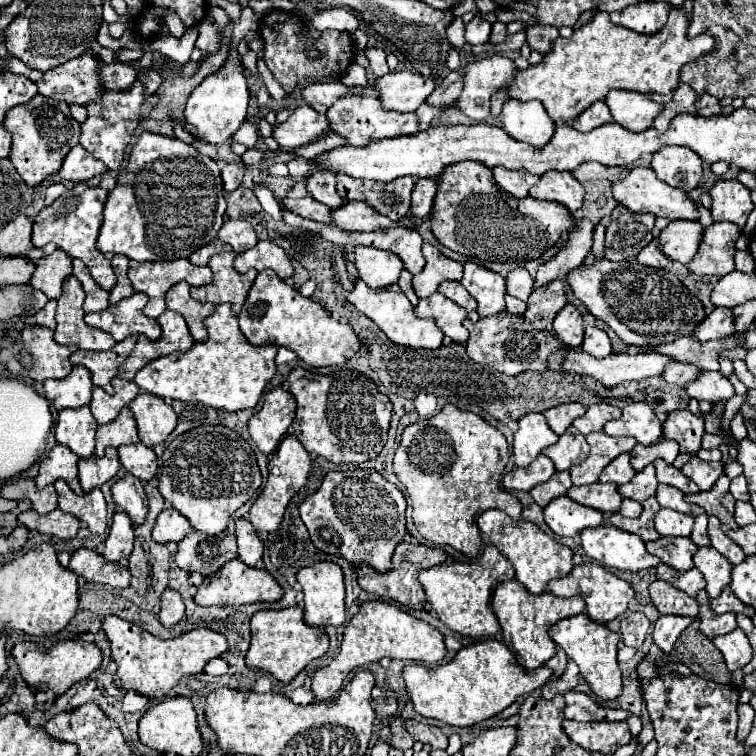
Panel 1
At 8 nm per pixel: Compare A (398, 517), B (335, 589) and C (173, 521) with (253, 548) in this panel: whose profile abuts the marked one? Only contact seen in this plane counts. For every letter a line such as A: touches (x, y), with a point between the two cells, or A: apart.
A: apart
B: apart
C: apart

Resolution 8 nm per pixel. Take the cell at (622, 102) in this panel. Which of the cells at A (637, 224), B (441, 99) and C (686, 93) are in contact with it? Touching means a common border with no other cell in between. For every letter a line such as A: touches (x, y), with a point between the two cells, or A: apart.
A: apart
B: apart
C: touches (657, 115)

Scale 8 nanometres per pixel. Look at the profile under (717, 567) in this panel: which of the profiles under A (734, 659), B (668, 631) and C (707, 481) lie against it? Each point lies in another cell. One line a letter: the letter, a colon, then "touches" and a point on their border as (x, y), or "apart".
A: apart
B: apart
C: apart

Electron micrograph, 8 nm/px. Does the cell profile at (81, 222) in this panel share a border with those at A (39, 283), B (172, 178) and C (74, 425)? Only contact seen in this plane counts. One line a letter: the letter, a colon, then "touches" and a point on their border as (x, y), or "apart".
A: touches (65, 252)
B: touches (99, 229)
C: apart

